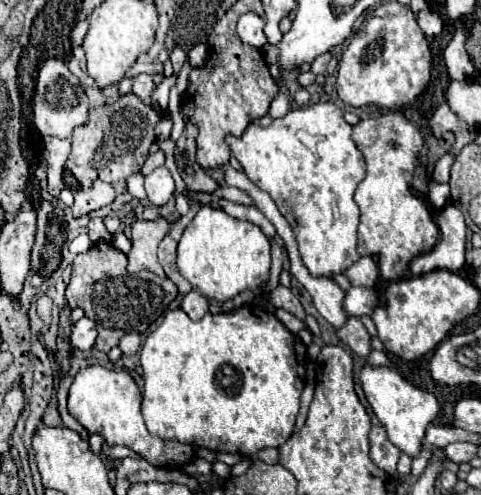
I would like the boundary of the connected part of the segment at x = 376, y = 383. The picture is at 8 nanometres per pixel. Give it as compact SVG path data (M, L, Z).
M364 365L360 371L360 383L366 393L366 399L378 417L378 421L384 425L388 439L410 457L416 457L422 447L422 437L426 427L432 423L432 419L438 415L440 407L434 395L426 395L416 385L412 385L408 379L404 379L398 371L390 367L372 367Z

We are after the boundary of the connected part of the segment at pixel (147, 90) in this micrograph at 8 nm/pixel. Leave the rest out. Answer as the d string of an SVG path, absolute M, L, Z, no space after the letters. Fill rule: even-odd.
M140 73L134 77L134 83L132 83L132 93L136 93L142 101L148 101L150 95L154 91L154 81L150 75L146 73Z

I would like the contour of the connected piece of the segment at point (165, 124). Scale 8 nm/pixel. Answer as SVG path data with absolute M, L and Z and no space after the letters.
M162 117L162 121L155 127L156 142L160 144L170 138L171 130L172 119L170 119L170 117Z

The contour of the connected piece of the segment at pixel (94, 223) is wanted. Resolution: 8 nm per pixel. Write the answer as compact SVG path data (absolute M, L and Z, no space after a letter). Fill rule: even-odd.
M92 217L90 219L90 223L88 223L88 235L90 235L90 239L94 243L98 243L98 241L108 241L110 243L112 241L112 235L106 231L106 227L104 227L100 217Z

